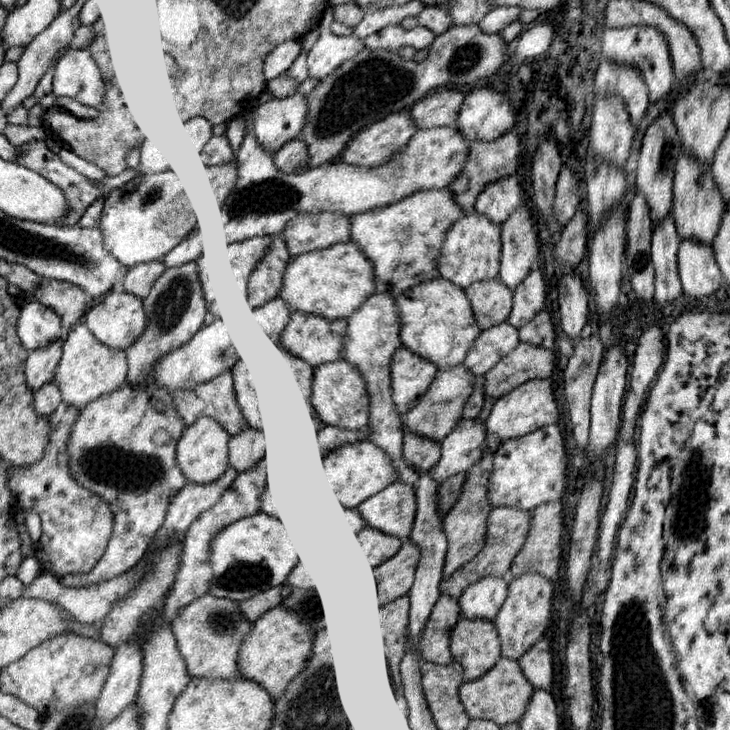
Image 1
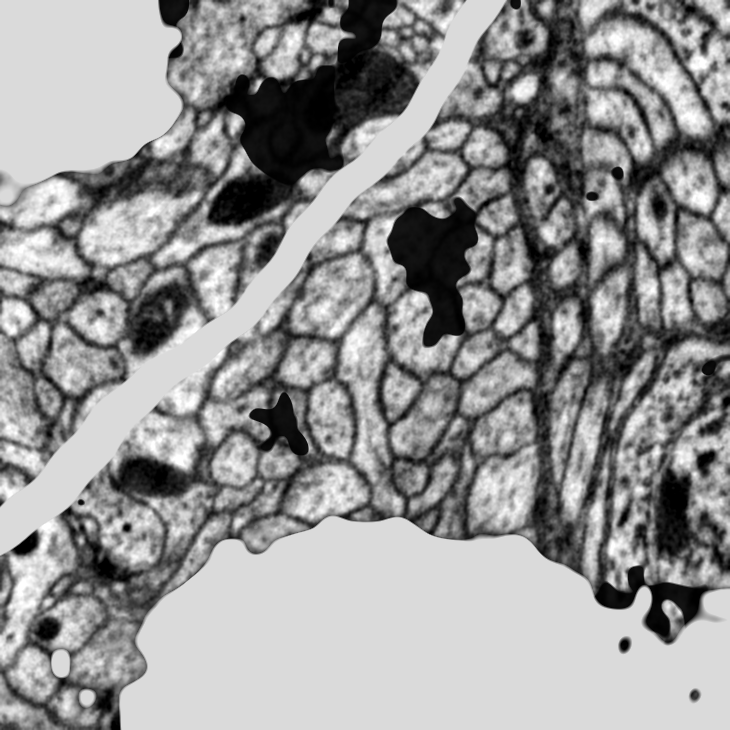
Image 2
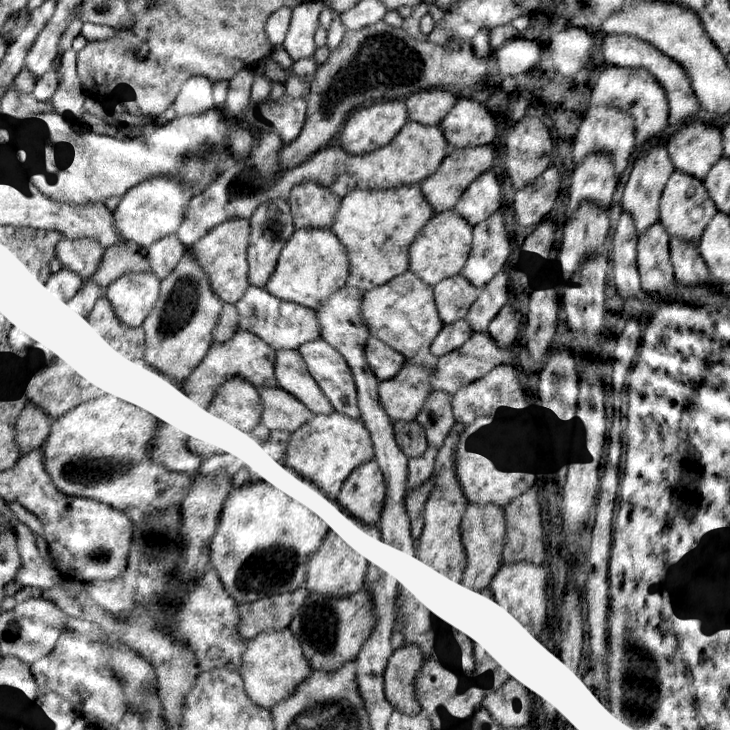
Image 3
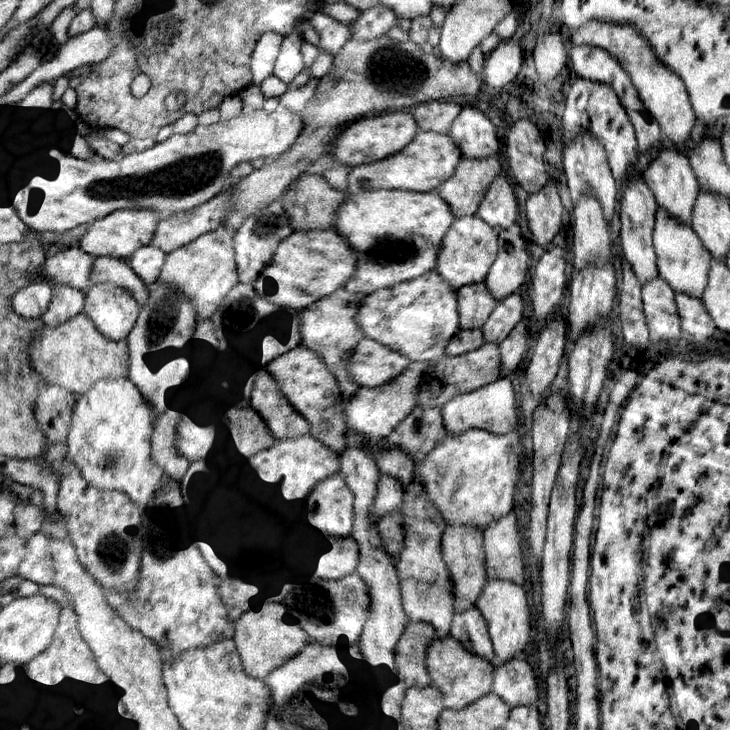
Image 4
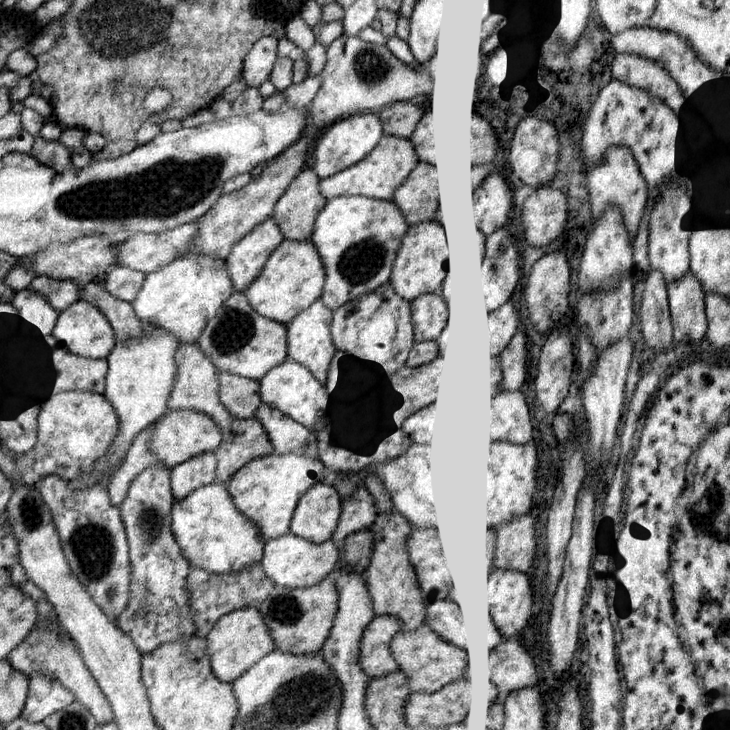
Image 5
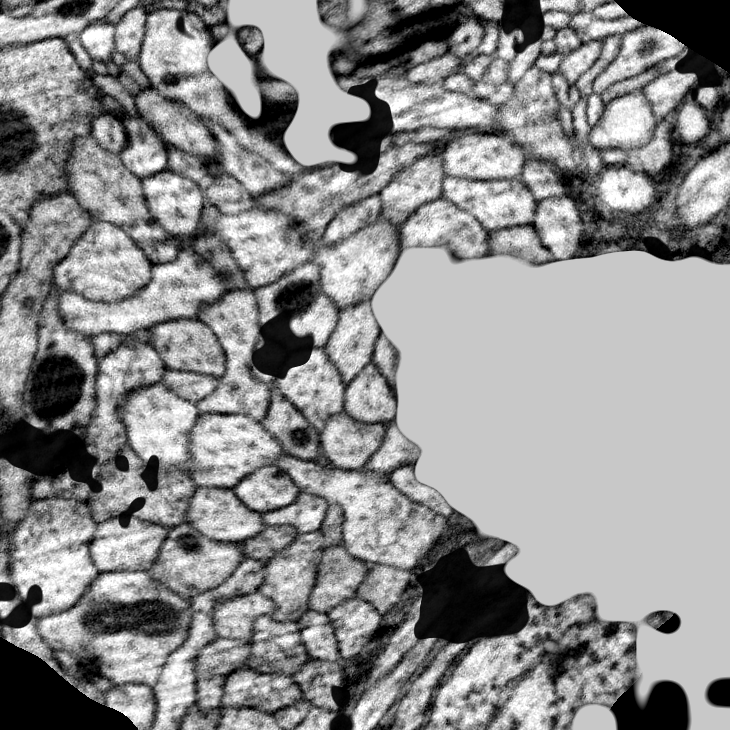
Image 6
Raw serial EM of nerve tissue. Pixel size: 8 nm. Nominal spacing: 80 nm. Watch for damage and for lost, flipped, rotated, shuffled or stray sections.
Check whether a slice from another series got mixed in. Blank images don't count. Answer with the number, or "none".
none

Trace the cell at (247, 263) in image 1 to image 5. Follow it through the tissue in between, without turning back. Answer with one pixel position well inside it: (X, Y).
(182, 297)

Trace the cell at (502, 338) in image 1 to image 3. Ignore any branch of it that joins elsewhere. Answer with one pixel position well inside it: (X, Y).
(455, 334)

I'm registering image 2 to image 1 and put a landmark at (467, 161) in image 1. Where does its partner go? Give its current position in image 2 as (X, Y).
(471, 180)

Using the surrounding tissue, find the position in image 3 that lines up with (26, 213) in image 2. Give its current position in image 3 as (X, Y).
(70, 179)

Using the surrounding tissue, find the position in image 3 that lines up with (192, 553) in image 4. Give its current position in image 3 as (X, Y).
(198, 558)

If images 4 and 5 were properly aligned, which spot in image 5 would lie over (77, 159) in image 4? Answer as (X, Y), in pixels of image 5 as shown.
(45, 166)

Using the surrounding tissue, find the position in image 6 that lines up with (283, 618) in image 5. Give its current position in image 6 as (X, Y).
(185, 552)

